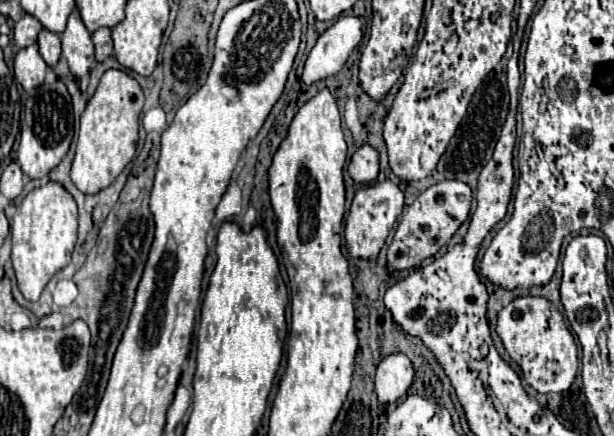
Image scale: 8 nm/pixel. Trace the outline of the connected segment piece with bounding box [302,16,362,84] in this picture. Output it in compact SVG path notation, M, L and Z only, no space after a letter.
M340 16L328 26L316 40L304 64L302 80L314 84L328 76L334 76L346 64L350 52L362 40L362 22L356 16Z

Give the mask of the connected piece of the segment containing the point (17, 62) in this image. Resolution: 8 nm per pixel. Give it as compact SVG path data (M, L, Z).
M26 46L20 50L14 58L14 78L22 88L28 92L44 82L44 72L46 72L46 62L38 52L38 46Z

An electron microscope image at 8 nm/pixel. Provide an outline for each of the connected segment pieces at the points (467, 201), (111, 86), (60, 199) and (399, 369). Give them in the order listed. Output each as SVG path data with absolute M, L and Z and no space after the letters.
M444 180L424 190L402 216L396 228L396 234L386 254L388 270L410 270L422 260L430 258L434 252L438 252L470 217L472 199L470 186L460 180Z
M106 70L94 96L88 100L80 118L80 136L72 162L72 182L84 194L96 194L110 186L124 166L132 160L138 142L138 116L144 106L140 84L122 70Z
M48 182L40 188L30 190L18 212L12 218L10 234L12 234L12 264L16 270L18 288L26 300L38 300L48 280L62 270L72 256L76 244L76 230L78 230L78 210L76 202L70 192L58 184Z
M390 354L378 364L376 370L376 396L382 404L394 404L398 398L406 394L414 378L414 368L408 356Z

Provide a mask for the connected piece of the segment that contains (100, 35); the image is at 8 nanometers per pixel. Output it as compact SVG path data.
M100 28L92 34L92 42L96 46L96 60L98 62L112 56L112 36L110 34L112 34L110 28Z

